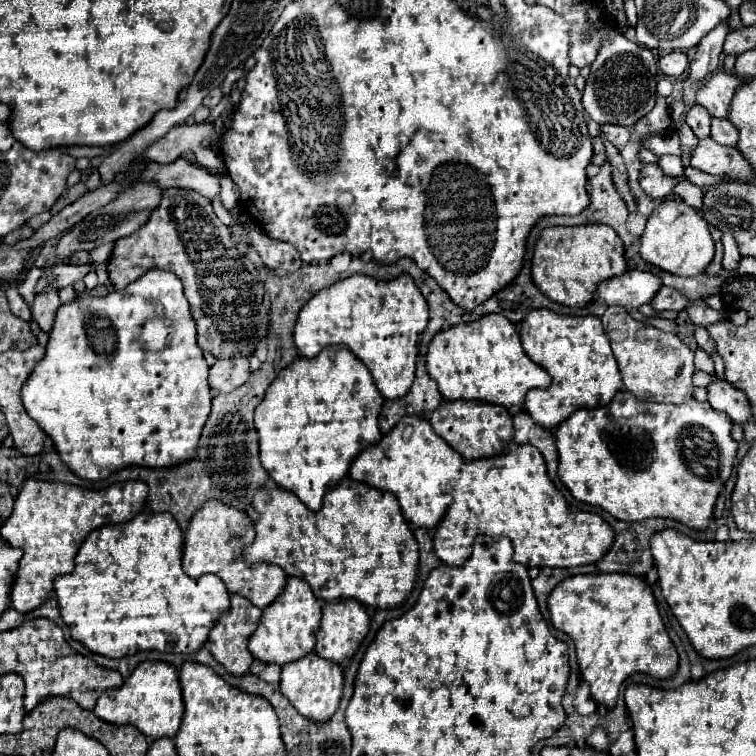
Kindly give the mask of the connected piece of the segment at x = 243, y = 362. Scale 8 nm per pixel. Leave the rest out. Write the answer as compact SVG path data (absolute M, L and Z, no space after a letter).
M223 358L211 366L209 384L213 394L227 394L243 386L249 380L249 374L247 358Z

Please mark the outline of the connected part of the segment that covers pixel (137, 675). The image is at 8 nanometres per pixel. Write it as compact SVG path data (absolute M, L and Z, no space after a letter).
M167 662L139 664L135 672L123 682L123 688L99 696L93 712L99 720L107 720L109 724L131 724L153 740L159 740L163 736L175 738L185 712L177 668Z

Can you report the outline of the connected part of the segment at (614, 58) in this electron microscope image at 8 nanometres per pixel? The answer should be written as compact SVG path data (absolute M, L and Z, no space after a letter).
M611 28L605 42L599 48L591 74L583 92L583 106L591 120L597 124L619 124L632 127L655 106L657 84L657 58L651 50L631 42L617 28Z

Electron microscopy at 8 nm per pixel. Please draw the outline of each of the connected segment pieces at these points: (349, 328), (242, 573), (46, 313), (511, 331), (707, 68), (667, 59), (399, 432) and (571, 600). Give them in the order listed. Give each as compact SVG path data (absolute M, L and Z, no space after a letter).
M409 274L391 282L349 276L317 292L303 306L293 338L303 358L315 358L325 346L345 346L369 368L377 390L387 400L395 400L403 398L415 380L415 358L427 322L427 302Z
M211 500L193 516L185 532L183 570L193 578L199 578L203 574L215 574L225 582L231 594L239 594L247 598L253 606L265 610L283 592L287 584L287 574L275 564L247 566L243 560L243 548L249 546L253 540L255 528L245 512L229 504L219 504L219 500Z
M49 290L49 292L43 292L35 296L34 302L31 307L33 312L33 320L37 322L45 322L41 324L41 330L43 332L51 332L51 324L53 324L53 314L59 310L59 296L55 290Z
M499 314L483 316L483 320L477 320L475 324L457 324L445 332L435 334L427 352L427 372L437 382L439 392L445 400L477 400L485 404L499 404L505 408L521 406L529 390L547 388L551 384L551 376L525 354L517 328Z
M721 24L719 28L711 30L697 46L697 54L689 66L689 80L695 84L701 84L703 80L707 80L719 64L719 54L723 50L723 42L727 36L729 28L727 24Z
M679 50L667 52L667 54L663 54L663 56L659 58L659 68L661 68L661 72L663 72L665 76L673 76L673 78L681 76L681 74L685 72L687 64L689 64L687 54L683 54L683 52L679 52Z
M405 416L381 444L365 448L351 464L351 478L371 488L379 488L397 496L403 516L417 528L435 528L445 516L451 500L451 474L463 468L465 460L441 436L437 436L427 420Z
M595 574L571 576L551 592L549 612L555 630L565 632L573 640L581 678L585 684L589 684L591 698L597 704L613 708L621 684L635 672L649 674L655 678L671 678L677 672L679 666L677 650L665 632L653 592L645 580L635 580L635 576L595 576Z

